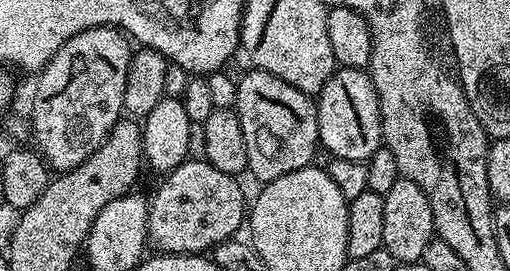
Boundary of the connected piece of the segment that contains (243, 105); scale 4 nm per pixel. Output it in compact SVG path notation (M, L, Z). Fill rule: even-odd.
M247 70L243 79L237 80L238 92L233 110L240 117L240 129L244 129L244 145L248 145L248 171L263 184L271 183L276 177L284 177L284 173L292 173L296 169L311 166L313 155L320 148L318 141L318 108L311 96L305 95L300 89L288 85L280 77L267 71Z

